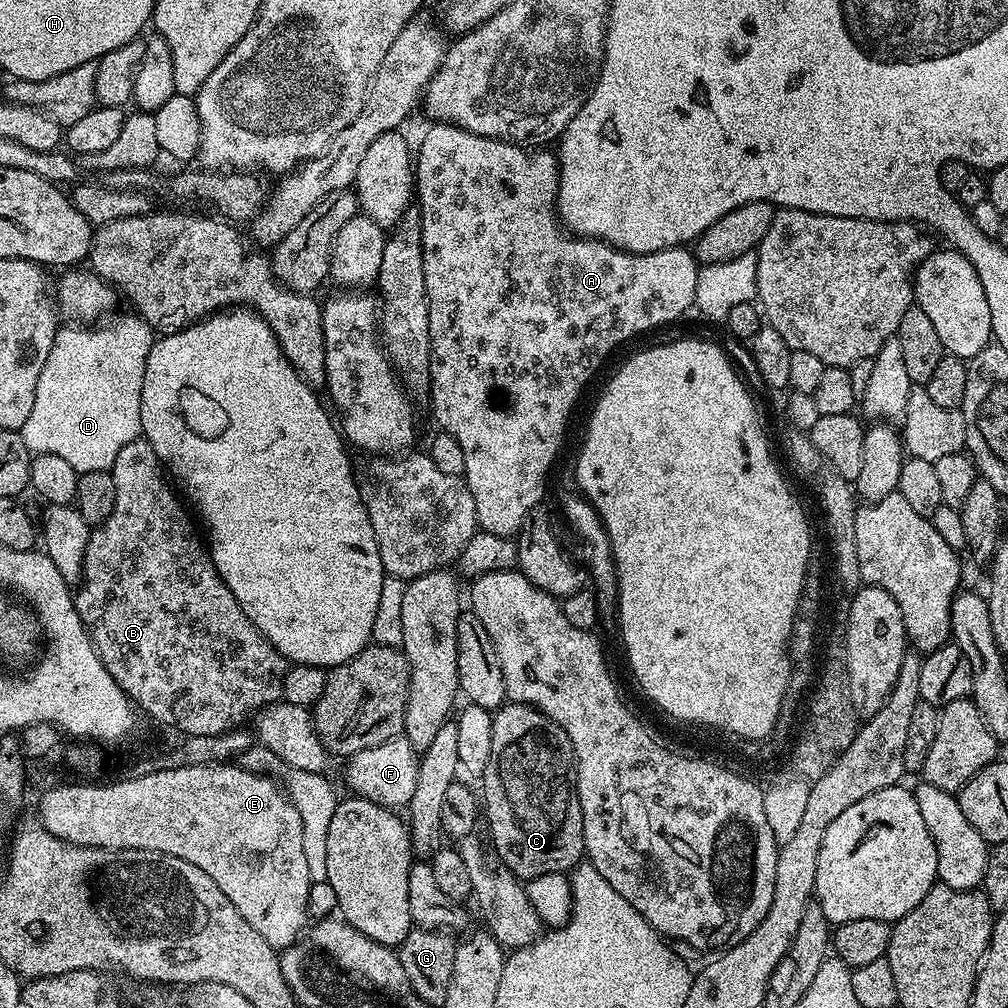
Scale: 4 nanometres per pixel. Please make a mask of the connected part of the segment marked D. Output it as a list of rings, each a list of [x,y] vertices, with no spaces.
[[[135,314],[115,316],[99,326],[57,327],[46,366],[38,374],[30,418],[19,429],[29,452],[58,454],[79,473],[109,471],[118,450],[142,436],[142,378],[154,330]]]

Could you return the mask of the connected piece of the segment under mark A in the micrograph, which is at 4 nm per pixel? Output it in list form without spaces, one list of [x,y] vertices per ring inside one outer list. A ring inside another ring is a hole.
[[[436,122],[431,125],[433,128],[420,140],[420,149],[417,147],[414,152],[414,192],[418,197],[418,207],[420,210],[420,224],[422,226],[422,274],[426,274],[426,298],[430,302],[430,342],[432,343],[432,367],[430,369],[430,397],[432,396],[432,416],[440,423],[439,427],[448,432],[454,438],[458,438],[458,443],[462,445],[462,450],[466,454],[466,470],[464,479],[468,482],[470,494],[474,494],[474,510],[476,511],[476,523],[479,531],[498,534],[499,536],[515,537],[519,533],[520,527],[524,525],[525,518],[530,514],[530,510],[541,507],[544,496],[544,487],[548,484],[548,471],[552,468],[552,463],[556,460],[556,455],[560,452],[560,447],[564,444],[564,431],[568,428],[568,419],[572,416],[572,411],[576,408],[576,399],[580,396],[580,391],[588,384],[588,379],[596,372],[596,367],[615,350],[619,344],[627,342],[631,336],[636,336],[639,332],[648,332],[651,328],[656,328],[659,324],[668,324],[671,320],[676,320],[687,308],[691,309],[696,302],[696,287],[698,286],[698,274],[700,268],[698,261],[687,247],[667,248],[658,250],[650,254],[638,254],[637,252],[624,252],[616,248],[613,244],[608,244],[605,240],[593,240],[587,236],[577,236],[564,227],[564,222],[560,218],[558,211],[558,197],[560,194],[560,162],[557,153],[552,150],[529,150],[520,147],[518,144],[508,144],[504,140],[491,140],[485,136],[479,136],[473,132],[468,132],[465,128],[459,128],[456,124],[445,124]]]

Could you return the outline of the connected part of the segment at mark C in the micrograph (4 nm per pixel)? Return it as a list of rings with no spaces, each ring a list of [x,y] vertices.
[[[501,704],[492,718],[492,749],[482,783],[482,816],[488,819],[488,832],[503,867],[527,882],[542,874],[567,873],[581,863],[585,851],[582,810],[576,789],[576,756],[566,730],[558,722],[531,704]]]

